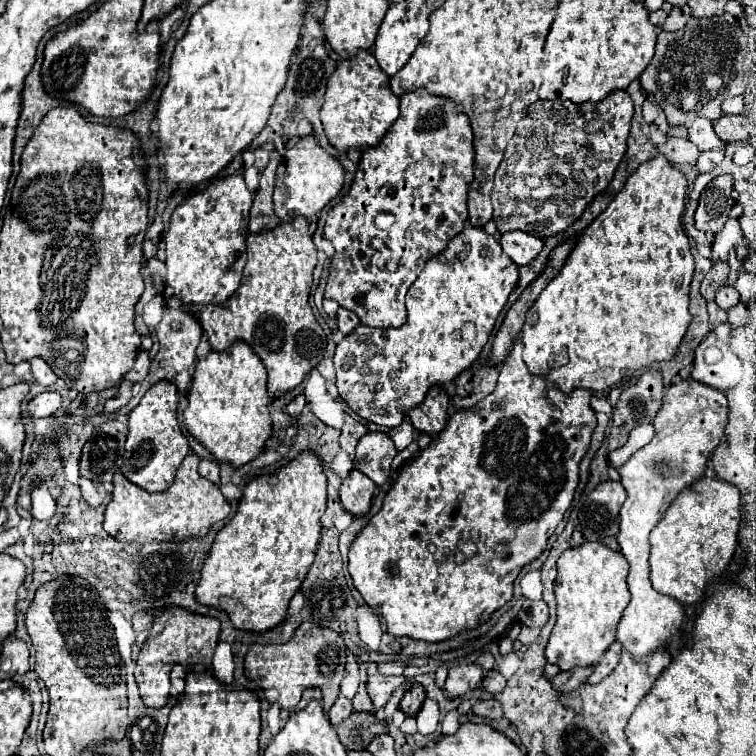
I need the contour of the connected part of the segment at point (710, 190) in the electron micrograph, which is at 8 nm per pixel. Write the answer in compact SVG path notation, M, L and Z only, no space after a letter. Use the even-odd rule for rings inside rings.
M722 174L722 176L714 178L700 196L698 210L694 214L696 230L718 234L724 228L732 206L734 206L732 178L728 174Z

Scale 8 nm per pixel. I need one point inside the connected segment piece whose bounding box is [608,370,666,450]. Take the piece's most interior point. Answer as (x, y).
(638, 403)

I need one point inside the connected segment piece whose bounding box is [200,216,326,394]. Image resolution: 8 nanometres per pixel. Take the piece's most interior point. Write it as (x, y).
(270, 312)

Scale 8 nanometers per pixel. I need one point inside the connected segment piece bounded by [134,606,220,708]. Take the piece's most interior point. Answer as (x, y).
(178, 636)

